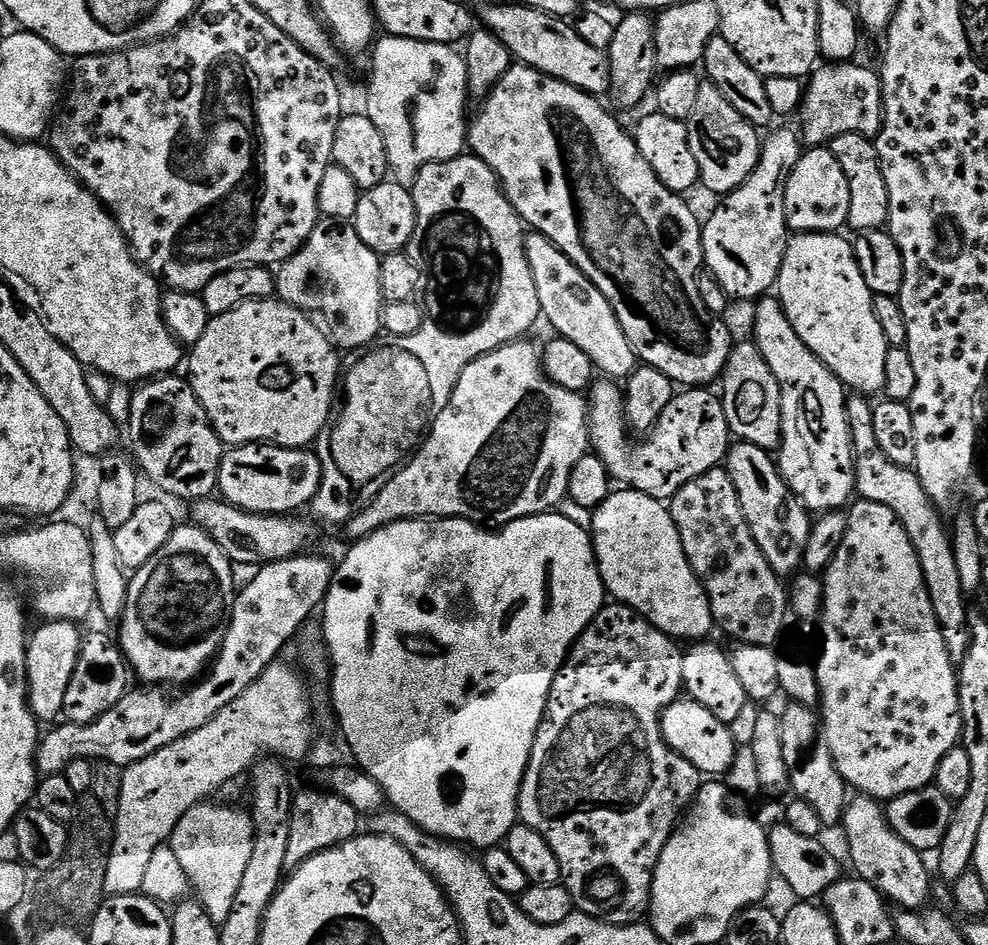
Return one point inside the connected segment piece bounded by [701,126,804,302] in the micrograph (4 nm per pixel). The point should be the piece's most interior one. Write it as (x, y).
(744, 240)

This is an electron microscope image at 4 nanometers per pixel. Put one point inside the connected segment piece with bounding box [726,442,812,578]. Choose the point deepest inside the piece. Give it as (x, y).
(781, 525)

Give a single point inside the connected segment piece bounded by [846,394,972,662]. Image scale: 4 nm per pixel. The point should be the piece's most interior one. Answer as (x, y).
(878, 480)

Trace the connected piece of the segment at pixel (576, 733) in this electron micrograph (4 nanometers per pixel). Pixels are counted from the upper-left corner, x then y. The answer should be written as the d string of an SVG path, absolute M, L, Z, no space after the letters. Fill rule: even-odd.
M612 602L601 608L599 614L589 622L587 630L572 645L572 651L564 659L560 673L554 678L554 686L550 690L548 705L544 711L544 720L536 732L532 753L528 759L528 768L524 771L523 782L520 783L519 819L534 830L538 830L538 834L542 834L546 842L550 842L550 850L558 854L560 878L564 887L570 890L575 911L585 916L592 916L596 920L605 920L607 924L639 924L649 915L652 879L654 870L658 866L658 858L666 842L676 831L678 821L685 815L686 809L700 792L701 772L667 744L660 729L660 716L674 701L681 699L684 687L683 661L684 652L681 645L673 637L654 627L646 617L635 612L627 604Z

